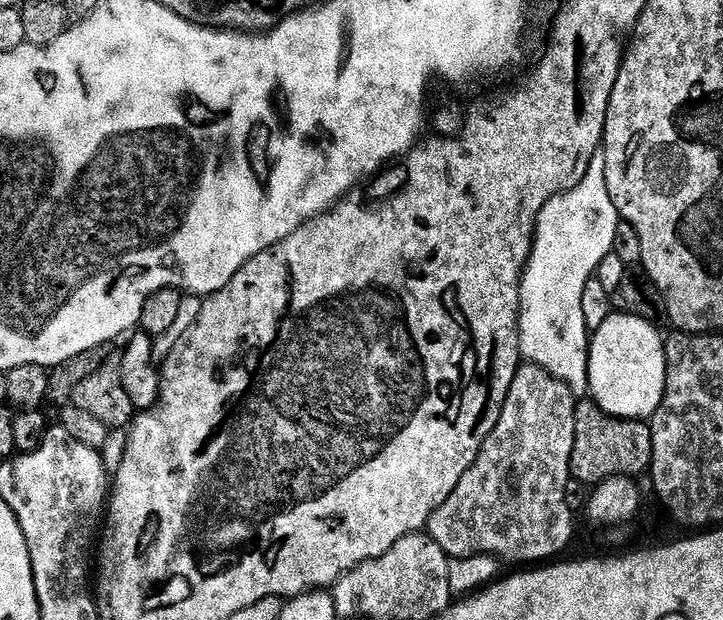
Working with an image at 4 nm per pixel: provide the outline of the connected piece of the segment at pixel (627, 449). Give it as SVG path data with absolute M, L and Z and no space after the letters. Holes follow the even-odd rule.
M584 398L576 406L576 437L572 451L572 476L595 486L613 474L642 473L652 463L649 425L643 420L622 420L606 414L595 400ZM585 399L585 400L584 400Z

